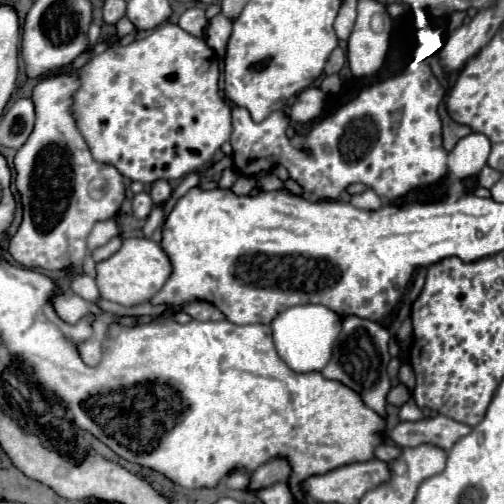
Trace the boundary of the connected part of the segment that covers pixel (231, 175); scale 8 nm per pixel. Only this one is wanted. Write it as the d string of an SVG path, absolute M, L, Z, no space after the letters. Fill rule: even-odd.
M227 168L222 172L222 176L218 182L218 188L230 189L238 179L239 173L233 168Z

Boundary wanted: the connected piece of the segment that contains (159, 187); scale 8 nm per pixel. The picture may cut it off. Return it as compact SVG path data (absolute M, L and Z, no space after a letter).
M156 180L152 184L152 190L150 190L150 196L152 196L154 204L158 204L158 206L164 206L172 194L172 190L164 188L164 186L166 186L166 180Z

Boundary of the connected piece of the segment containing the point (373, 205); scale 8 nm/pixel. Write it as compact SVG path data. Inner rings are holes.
M366 190L362 194L352 196L350 204L356 208L362 208L362 210L378 210L382 206L382 200L378 194L374 194L374 190Z

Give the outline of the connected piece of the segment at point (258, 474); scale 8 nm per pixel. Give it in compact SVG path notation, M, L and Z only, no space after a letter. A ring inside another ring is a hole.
M272 458L270 462L266 462L254 470L250 488L256 490L256 488L272 486L274 482L286 480L290 474L292 474L292 468L290 468L290 462L286 458Z

